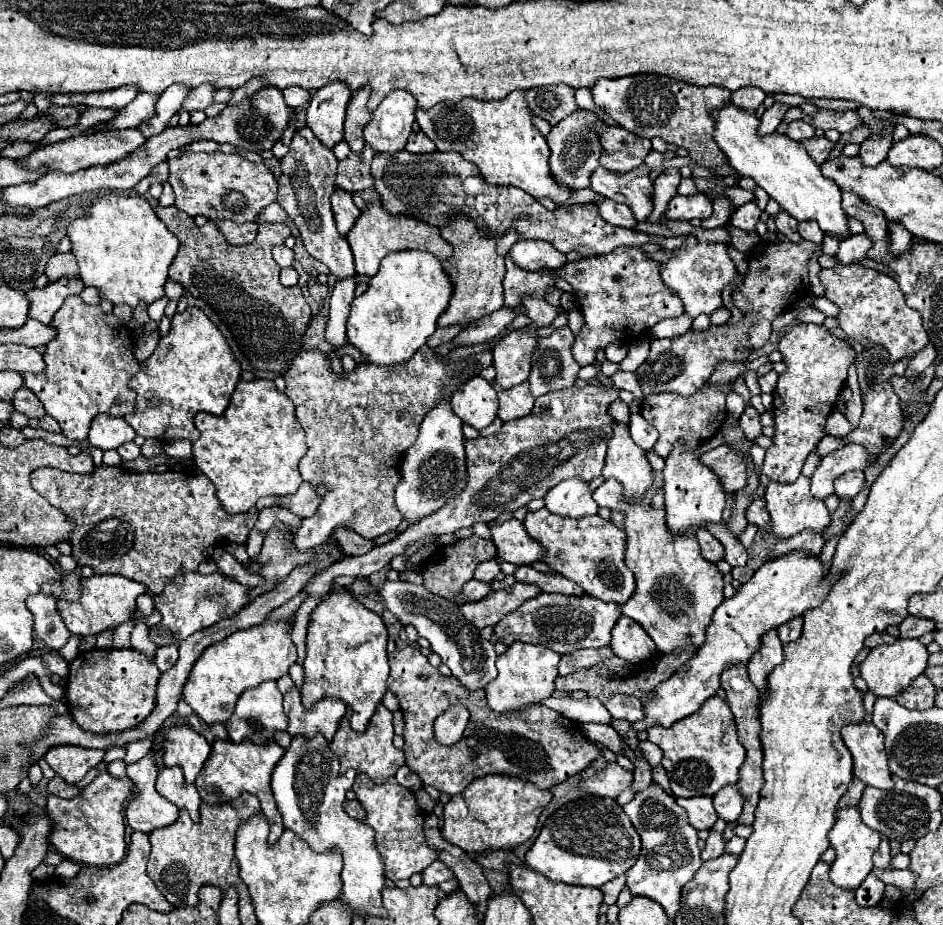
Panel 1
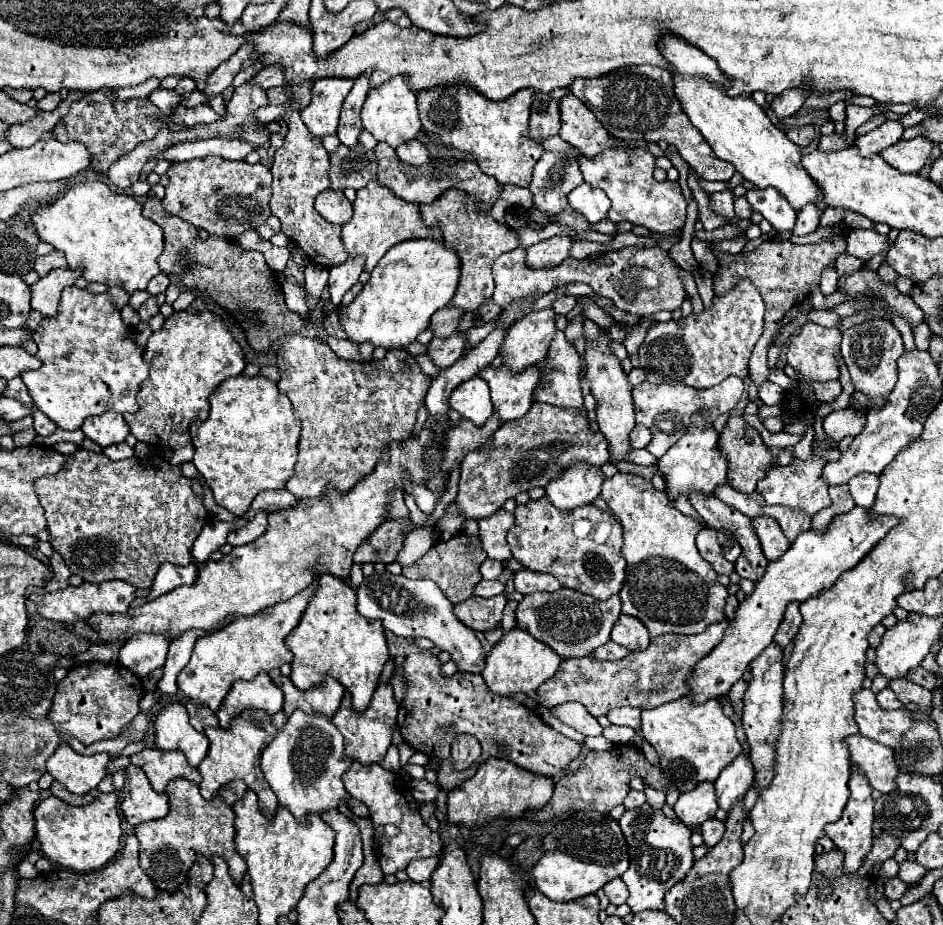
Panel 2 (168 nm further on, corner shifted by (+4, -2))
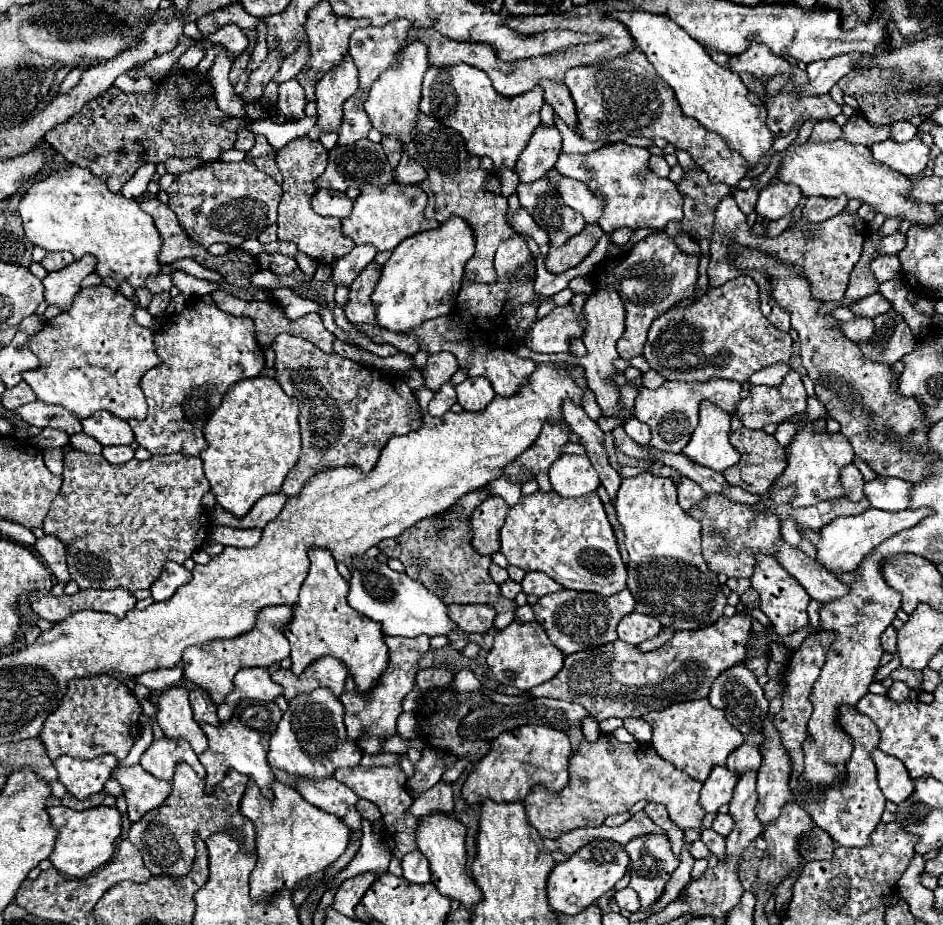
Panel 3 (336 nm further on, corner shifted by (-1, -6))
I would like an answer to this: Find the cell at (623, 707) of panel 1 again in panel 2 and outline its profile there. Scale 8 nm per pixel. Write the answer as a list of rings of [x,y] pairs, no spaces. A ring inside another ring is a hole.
[[[619,707],[619,709],[613,709],[607,713],[607,719],[613,723],[613,725],[627,725],[627,727],[633,727],[635,731],[641,729],[641,709],[633,709],[633,707]]]

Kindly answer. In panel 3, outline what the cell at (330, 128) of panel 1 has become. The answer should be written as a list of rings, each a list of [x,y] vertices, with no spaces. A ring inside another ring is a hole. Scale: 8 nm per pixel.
[[[350,55],[342,59],[332,71],[328,71],[316,83],[316,105],[318,105],[318,121],[316,127],[308,133],[310,139],[318,139],[326,131],[338,131],[342,123],[342,105],[358,91],[358,69]]]

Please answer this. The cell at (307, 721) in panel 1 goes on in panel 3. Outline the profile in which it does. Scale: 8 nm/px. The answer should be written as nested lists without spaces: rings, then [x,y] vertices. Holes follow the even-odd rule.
[[[324,657],[318,659],[318,663],[312,663],[300,677],[296,677],[290,669],[278,669],[272,679],[284,687],[284,697],[286,701],[294,699],[298,693],[310,693],[318,687],[326,687],[334,693],[334,697],[340,697],[344,691],[344,681],[346,681],[346,667],[334,659],[334,657]]]

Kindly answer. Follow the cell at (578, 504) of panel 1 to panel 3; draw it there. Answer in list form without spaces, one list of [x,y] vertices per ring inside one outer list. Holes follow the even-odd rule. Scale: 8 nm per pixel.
[[[562,455],[550,467],[548,477],[554,491],[570,499],[590,495],[602,485],[590,459],[584,455]]]

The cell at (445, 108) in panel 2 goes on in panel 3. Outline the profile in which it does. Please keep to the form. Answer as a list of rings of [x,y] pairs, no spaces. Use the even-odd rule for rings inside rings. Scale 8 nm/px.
[[[458,63],[450,67],[430,67],[424,75],[420,111],[438,119],[464,137],[466,149],[476,157],[490,157],[494,171],[514,169],[516,159],[526,147],[532,131],[540,125],[540,107],[544,103],[542,87],[534,87],[524,95],[502,97],[494,91],[490,77],[472,65]]]

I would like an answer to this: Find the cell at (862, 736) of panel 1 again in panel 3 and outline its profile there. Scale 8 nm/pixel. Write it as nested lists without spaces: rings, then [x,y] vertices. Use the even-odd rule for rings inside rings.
[[[874,749],[870,757],[878,769],[878,785],[884,797],[892,803],[900,803],[910,797],[910,793],[914,791],[914,783],[904,763],[900,763],[896,757],[884,755],[880,749]]]

